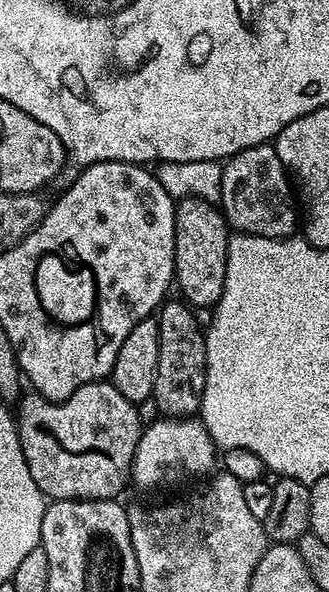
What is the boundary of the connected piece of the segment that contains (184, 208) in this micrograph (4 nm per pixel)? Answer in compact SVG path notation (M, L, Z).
M183 197L175 204L174 222L174 280L182 288L181 296L199 310L209 310L217 305L224 291L228 243L232 230L217 204L202 201L198 197Z

